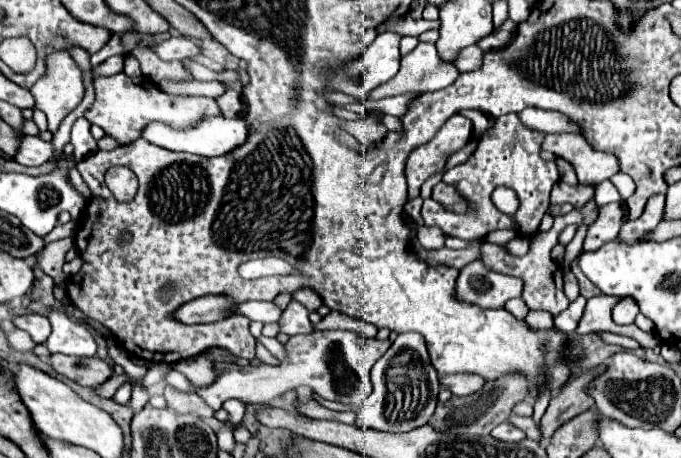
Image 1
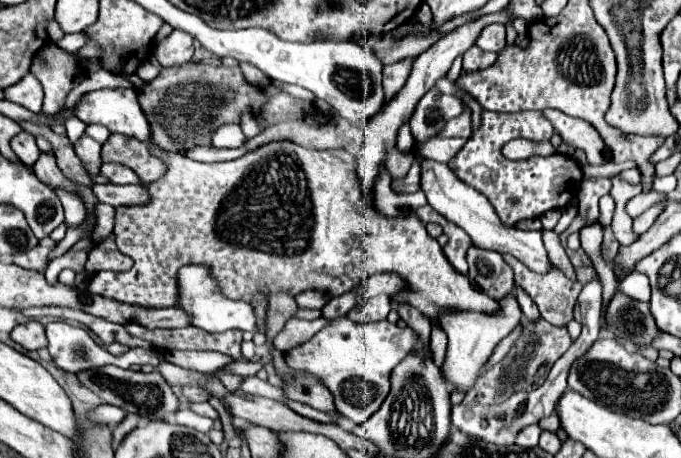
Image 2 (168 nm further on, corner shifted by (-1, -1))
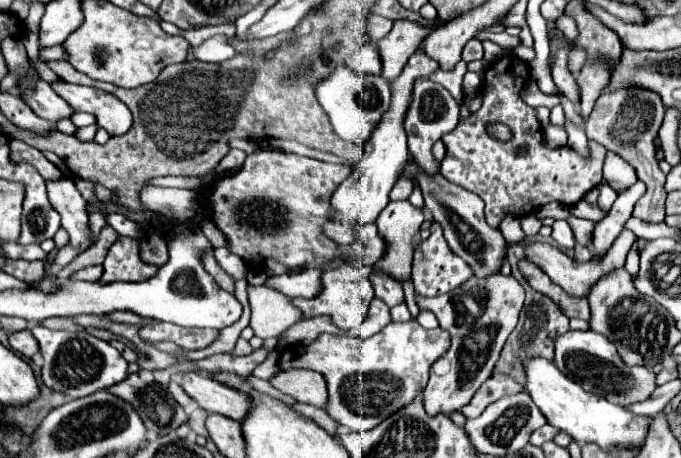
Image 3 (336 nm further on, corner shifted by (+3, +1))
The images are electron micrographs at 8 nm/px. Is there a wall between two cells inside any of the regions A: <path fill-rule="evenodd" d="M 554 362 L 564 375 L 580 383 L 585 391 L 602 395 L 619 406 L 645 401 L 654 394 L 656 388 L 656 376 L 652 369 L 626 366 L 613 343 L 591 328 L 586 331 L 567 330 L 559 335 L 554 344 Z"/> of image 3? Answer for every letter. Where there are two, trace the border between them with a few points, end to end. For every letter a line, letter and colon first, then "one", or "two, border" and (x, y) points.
A: one

